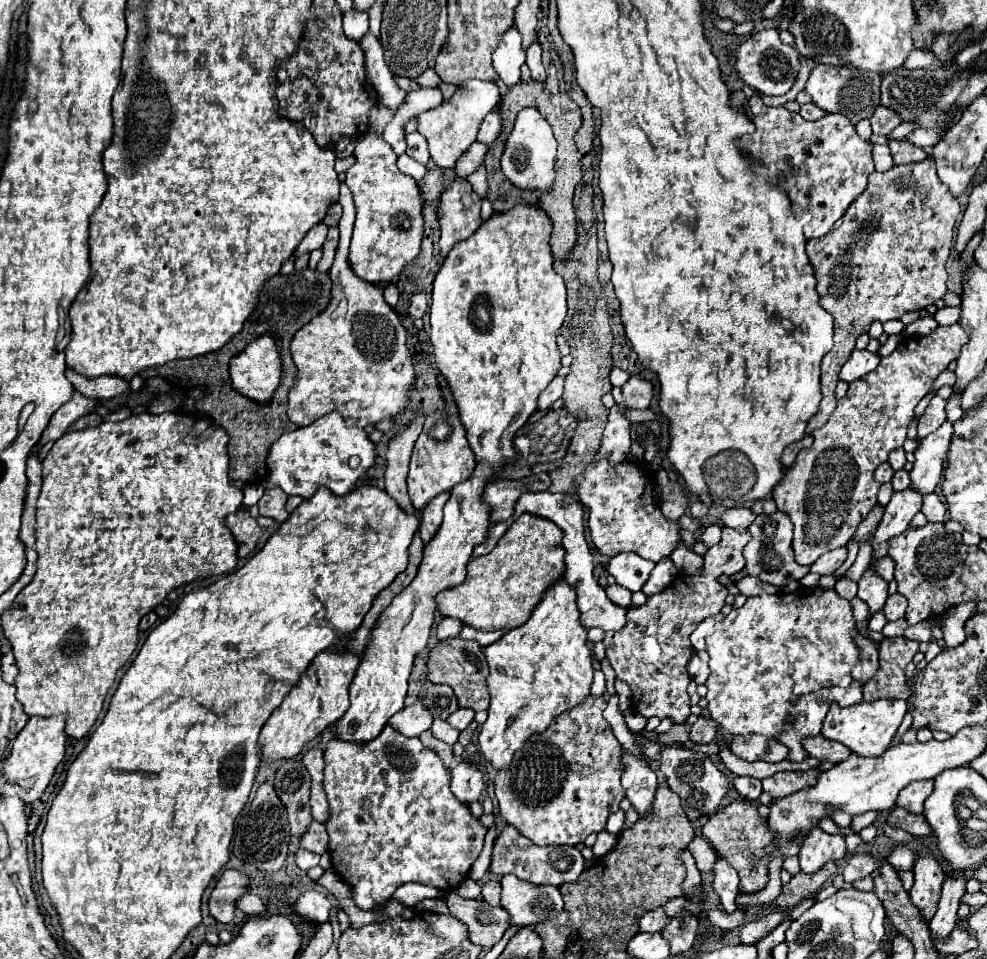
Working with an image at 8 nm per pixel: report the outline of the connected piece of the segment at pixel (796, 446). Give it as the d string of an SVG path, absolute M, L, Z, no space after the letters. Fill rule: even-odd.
M806 435L802 441L796 441L796 443L788 445L788 447L784 449L782 457L780 457L782 467L784 467L784 469L788 469L788 467L794 463L794 459L796 459L798 451L800 451L800 449L806 449L806 447L810 447L810 445L812 445L812 437L810 437L810 435Z

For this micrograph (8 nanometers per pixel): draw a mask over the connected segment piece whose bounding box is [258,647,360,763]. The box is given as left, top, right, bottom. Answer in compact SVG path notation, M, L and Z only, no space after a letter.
M336 647L326 649L326 653L320 653L312 661L300 683L286 695L282 705L276 709L276 713L270 715L260 731L258 743L262 763L296 757L314 737L318 737L326 727L336 723L346 713L346 709L350 707L348 685L354 679L358 663L360 659L348 649L338 651Z

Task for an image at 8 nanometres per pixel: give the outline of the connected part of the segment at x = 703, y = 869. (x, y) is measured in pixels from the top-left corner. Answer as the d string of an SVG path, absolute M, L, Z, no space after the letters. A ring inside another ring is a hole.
M696 837L696 841L692 841L692 845L688 849L692 851L700 873L714 873L714 865L718 861L718 853L706 839Z

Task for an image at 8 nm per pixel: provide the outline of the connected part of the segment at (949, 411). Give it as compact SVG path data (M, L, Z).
M954 385L954 387L952 387L952 395L950 395L950 399L946 401L946 419L948 419L950 423L956 423L956 421L962 419L962 415L964 415L964 411L962 411L962 407L960 407L960 395L956 395L956 385Z

